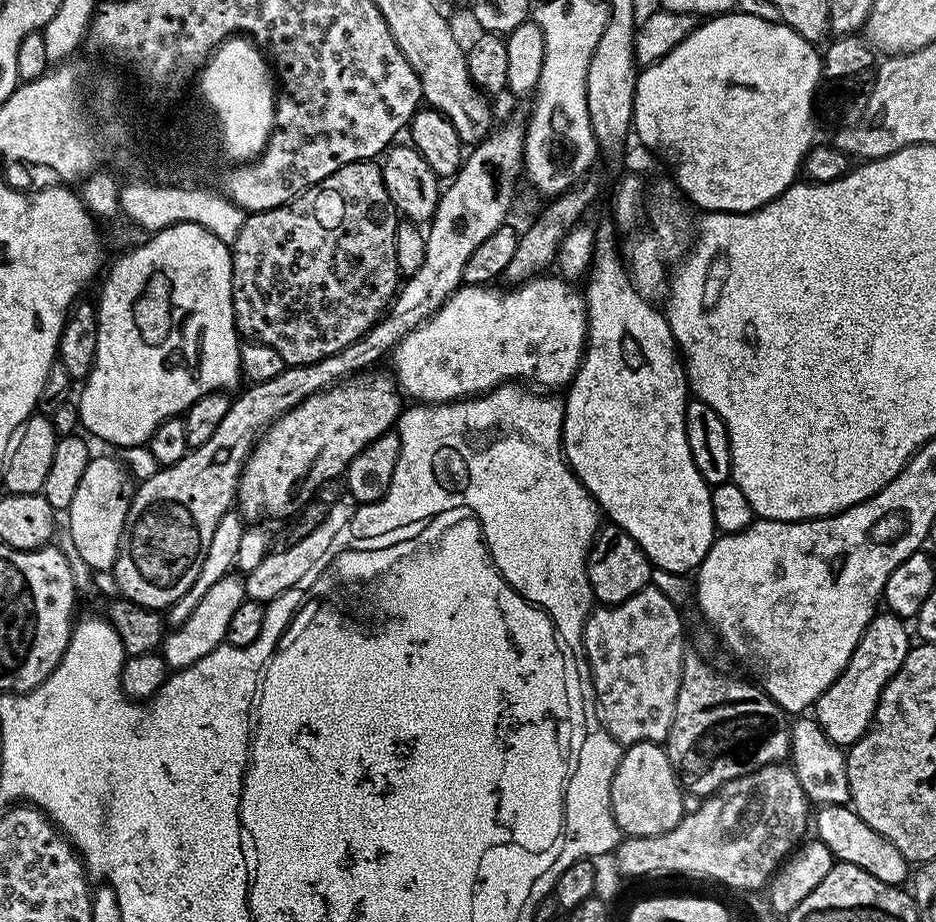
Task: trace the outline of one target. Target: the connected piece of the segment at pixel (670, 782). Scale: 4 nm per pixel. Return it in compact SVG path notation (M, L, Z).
M638 742L623 749L621 762L614 774L614 786L610 786L610 802L614 822L625 837L657 836L666 834L666 830L674 830L686 811L684 799L682 785L676 779L676 771L661 745Z

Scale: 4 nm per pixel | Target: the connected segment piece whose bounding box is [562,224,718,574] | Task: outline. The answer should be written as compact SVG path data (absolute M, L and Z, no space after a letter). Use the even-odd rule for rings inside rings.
M612 224L595 225L595 248L593 250L588 289L583 289L584 303L588 306L588 339L584 349L584 359L580 361L580 368L576 376L566 389L563 397L564 406L564 459L567 460L573 474L584 484L584 489L596 501L596 507L613 525L622 529L641 547L660 572L675 572L688 574L696 570L706 558L706 554L716 541L717 530L712 509L712 488L698 474L698 466L694 466L694 458L690 454L690 442L686 442L686 406L690 399L690 389L684 361L676 347L676 340L668 325L668 317L663 311L655 308L653 301L644 296L636 288L632 274L625 257L616 249L616 228Z

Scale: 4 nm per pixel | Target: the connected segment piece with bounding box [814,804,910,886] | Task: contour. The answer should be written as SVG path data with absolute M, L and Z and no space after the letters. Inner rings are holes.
M829 804L821 807L820 812L814 816L814 832L818 839L828 847L832 855L841 864L853 864L866 874L874 874L878 882L886 882L897 886L903 885L910 876L910 865L902 854L898 854L898 849L894 847L889 840L882 838L862 818L858 813L853 812L851 807L841 806L839 804Z

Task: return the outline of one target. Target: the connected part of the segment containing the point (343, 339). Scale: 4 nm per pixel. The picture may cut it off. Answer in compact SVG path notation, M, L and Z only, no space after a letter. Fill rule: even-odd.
M361 162L342 166L334 174L322 178L314 186L310 186L302 194L295 196L288 204L278 206L274 210L253 212L245 215L242 230L238 230L238 238L230 245L232 249L232 313L236 319L236 331L245 341L257 340L282 354L285 365L309 364L322 358L330 358L330 354L338 354L346 350L354 342L358 342L372 329L373 324L388 311L402 283L398 270L398 254L394 254L394 238L398 213L392 204L390 194L386 194L384 179L380 173L381 165L376 162Z

